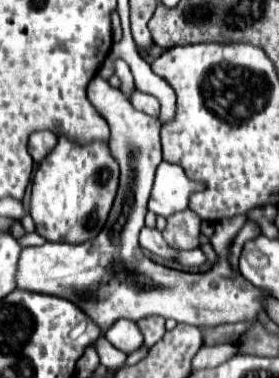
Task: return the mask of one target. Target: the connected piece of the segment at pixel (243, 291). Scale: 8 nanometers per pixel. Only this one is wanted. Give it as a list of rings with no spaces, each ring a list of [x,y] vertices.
[[[101,75],[91,79],[87,97],[109,123],[109,145],[113,147],[121,167],[121,181],[113,211],[109,213],[103,231],[93,241],[81,245],[45,243],[41,247],[25,247],[19,259],[17,289],[57,295],[77,303],[77,307],[81,307],[89,319],[99,323],[101,335],[105,335],[105,331],[121,317],[139,321],[151,315],[159,315],[195,327],[255,319],[257,313],[263,311],[259,301],[263,295],[247,279],[237,275],[227,263],[227,247],[237,235],[237,219],[225,219],[215,225],[211,245],[221,259],[207,273],[183,273],[157,265],[143,255],[137,243],[137,231],[143,229],[155,169],[161,163],[161,125],[157,119],[133,109],[123,91],[113,89]]]

